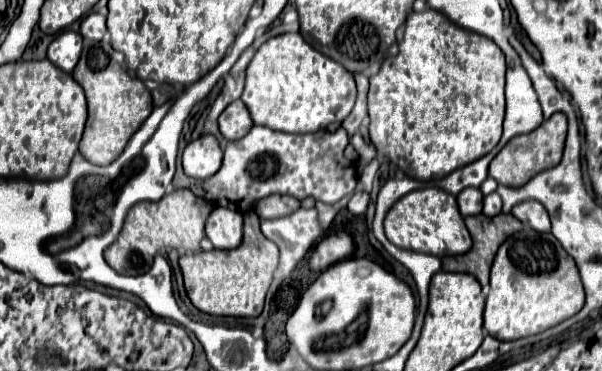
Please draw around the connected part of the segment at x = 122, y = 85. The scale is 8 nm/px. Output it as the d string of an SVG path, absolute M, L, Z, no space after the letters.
M85 40L81 58L71 74L85 90L89 108L89 118L85 124L83 138L79 142L79 152L83 154L85 160L93 164L111 164L123 152L127 140L151 114L153 110L151 94L139 78L129 76L129 72L121 66L115 54L107 52L101 42Z

